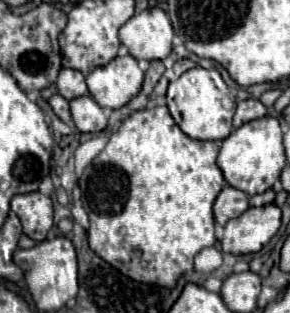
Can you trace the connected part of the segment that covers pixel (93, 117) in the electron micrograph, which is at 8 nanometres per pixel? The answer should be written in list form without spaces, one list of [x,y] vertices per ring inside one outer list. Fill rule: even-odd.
[[[89,95],[73,99],[73,101],[69,101],[69,105],[71,105],[71,115],[75,121],[75,127],[81,133],[99,133],[107,127],[105,111]]]

